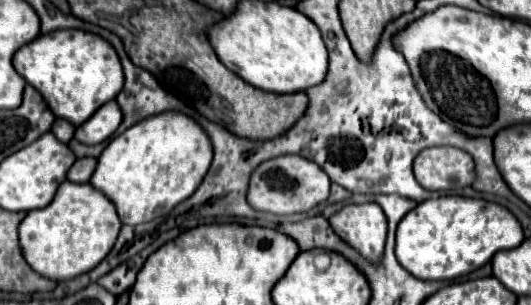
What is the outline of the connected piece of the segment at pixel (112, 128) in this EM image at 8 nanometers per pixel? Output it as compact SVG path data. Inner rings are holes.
M116 100L100 106L90 120L76 128L76 140L82 144L100 144L110 138L122 122L122 112Z

